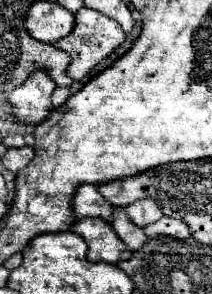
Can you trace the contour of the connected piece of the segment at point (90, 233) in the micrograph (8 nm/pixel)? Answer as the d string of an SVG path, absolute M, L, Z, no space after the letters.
M84 218L84 220L76 220L70 226L70 230L80 234L84 238L84 242L88 244L90 262L118 264L132 256L132 252L124 246L124 242L120 242L120 238L112 230L112 226L108 226L108 222Z

